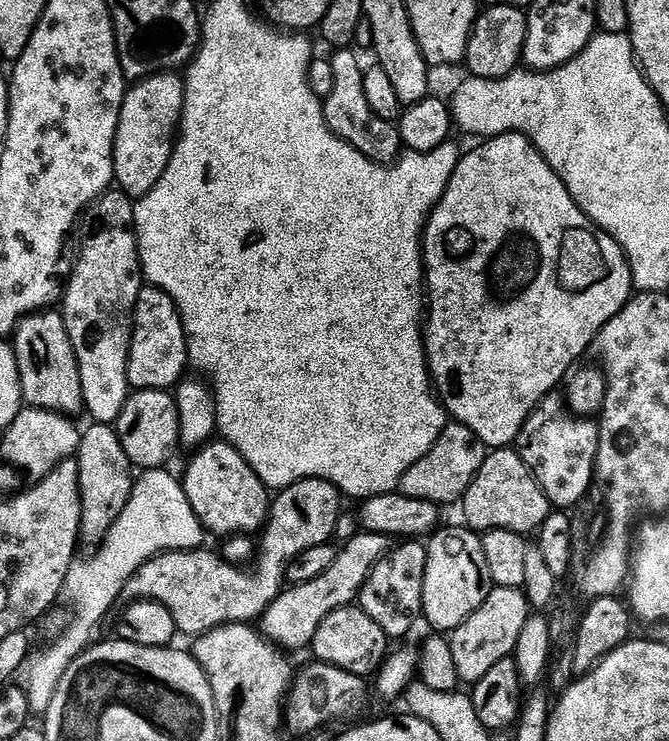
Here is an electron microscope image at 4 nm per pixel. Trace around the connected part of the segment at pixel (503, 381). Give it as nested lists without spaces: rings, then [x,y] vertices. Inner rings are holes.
[[[509,134],[506,136],[493,136],[485,139],[481,148],[476,148],[473,152],[465,151],[460,157],[460,165],[454,170],[454,174],[450,178],[448,188],[444,192],[444,196],[435,208],[432,209],[432,215],[428,218],[428,223],[424,230],[424,239],[422,241],[422,255],[424,258],[424,270],[426,273],[426,296],[430,301],[430,307],[426,312],[426,355],[428,357],[428,371],[431,379],[434,381],[435,391],[438,393],[439,399],[442,401],[443,407],[446,409],[447,415],[451,417],[455,423],[465,424],[470,430],[474,430],[474,434],[478,434],[478,438],[482,438],[482,442],[487,444],[489,449],[506,448],[515,445],[516,439],[520,436],[522,426],[528,420],[528,417],[536,411],[537,407],[543,400],[548,399],[557,391],[556,387],[560,384],[560,379],[564,375],[573,371],[572,363],[587,350],[593,347],[594,341],[599,337],[600,332],[606,326],[606,322],[610,322],[610,318],[614,318],[627,305],[634,295],[634,285],[632,283],[632,267],[628,265],[628,260],[624,256],[624,251],[620,249],[620,243],[615,240],[609,232],[604,232],[594,223],[588,215],[576,205],[576,200],[566,190],[566,186],[558,178],[558,174],[549,164],[544,161],[544,156],[535,148],[527,136],[519,134]]]

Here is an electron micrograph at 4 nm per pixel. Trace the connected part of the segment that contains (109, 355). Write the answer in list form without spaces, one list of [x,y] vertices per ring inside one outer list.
[[[109,190],[95,201],[94,209],[96,208],[96,216],[104,223],[104,229],[101,232],[96,232],[84,244],[84,249],[80,252],[80,261],[76,264],[76,273],[72,276],[72,281],[67,281],[66,287],[62,292],[62,315],[66,322],[66,328],[70,334],[70,340],[74,346],[74,354],[78,358],[78,370],[82,378],[82,394],[84,395],[84,406],[87,415],[92,415],[91,418],[97,424],[111,424],[115,425],[116,419],[122,414],[122,410],[126,406],[128,397],[130,395],[130,385],[128,382],[128,355],[130,354],[130,346],[132,345],[132,326],[134,323],[134,313],[136,311],[136,304],[140,301],[140,290],[142,287],[142,265],[140,263],[140,245],[136,242],[136,233],[132,227],[134,221],[132,219],[132,210],[134,204],[131,199],[123,191]]]

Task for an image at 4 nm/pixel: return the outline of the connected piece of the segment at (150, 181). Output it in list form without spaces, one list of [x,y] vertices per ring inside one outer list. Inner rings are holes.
[[[172,74],[149,76],[127,89],[116,131],[115,183],[129,197],[139,198],[154,190],[172,160],[178,129],[172,125]]]

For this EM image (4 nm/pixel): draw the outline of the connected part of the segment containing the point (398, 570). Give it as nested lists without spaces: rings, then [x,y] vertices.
[[[404,542],[401,548],[396,547],[384,555],[373,566],[367,583],[360,589],[358,604],[363,608],[389,638],[404,636],[421,619],[424,611],[422,594],[424,593],[424,579],[426,578],[427,547],[420,542]]]

